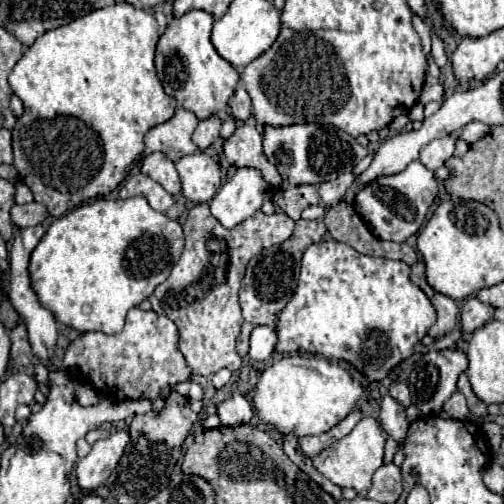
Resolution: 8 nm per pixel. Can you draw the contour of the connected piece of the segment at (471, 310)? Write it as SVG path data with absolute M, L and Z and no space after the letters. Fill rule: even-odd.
M468 297L468 301L462 307L460 313L460 323L462 323L462 333L472 333L478 327L482 327L486 321L492 319L494 309L482 301L478 301L476 297Z

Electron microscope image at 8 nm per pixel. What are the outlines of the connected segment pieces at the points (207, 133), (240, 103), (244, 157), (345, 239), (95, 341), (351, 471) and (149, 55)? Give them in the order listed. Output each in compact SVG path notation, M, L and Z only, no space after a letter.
M216 115L200 121L198 127L196 127L196 131L194 131L194 135L192 135L194 145L196 145L200 151L208 149L208 147L220 137L220 125L222 125L222 121L220 121L220 117L216 117Z
M244 87L236 89L236 93L228 101L228 107L230 107L230 113L234 115L234 119L238 119L238 121L246 121L252 117L252 103L250 103Z
M242 123L236 127L230 139L224 143L224 155L228 163L236 167L254 167L260 169L264 179L272 183L274 187L280 185L280 175L276 167L268 161L268 157L262 151L262 135L252 123Z
M340 201L334 205L332 211L334 213L328 213L324 221L326 221L328 233L336 241L346 243L352 249L366 255L380 255L378 239L370 233L370 229L360 219L360 215L356 215L356 209L352 205L348 205L346 201Z
M130 309L126 325L116 335L84 333L74 339L62 359L64 371L76 369L78 377L90 383L100 395L112 401L124 399L158 399L164 387L174 387L190 379L190 367L178 351L178 329L166 315L154 311Z
M364 417L358 421L358 425L342 439L338 439L336 443L332 443L330 447L326 447L320 455L316 455L314 467L326 477L330 479L334 485L338 487L352 487L356 489L360 495L366 495L368 487L372 485L372 475L374 471L382 465L382 453L384 453L384 441L386 441L386 433L382 431L380 423L372 417Z
M114 3L112 7L104 7L104 9L96 9L64 27L58 27L58 29L52 29L52 31L46 31L40 39L34 41L34 45L22 55L22 59L14 65L10 77L8 77L8 83L12 87L12 91L22 99L24 103L24 113L22 117L18 117L14 129L12 129L12 147L14 147L14 165L20 173L20 179L32 189L34 193L34 201L36 203L42 203L48 213L52 217L62 217L66 211L74 209L76 205L88 201L88 199L94 199L94 197L100 197L100 195L106 195L110 191L114 191L122 179L128 175L132 163L142 155L140 151L144 149L142 145L142 139L146 135L146 131L158 123L164 123L168 121L174 111L176 111L176 101L172 97L168 97L162 89L162 83L158 81L156 77L156 69L154 69L154 49L156 49L156 43L158 43L158 23L154 19L154 15L150 11L144 11L144 9L136 9L134 5L130 3Z

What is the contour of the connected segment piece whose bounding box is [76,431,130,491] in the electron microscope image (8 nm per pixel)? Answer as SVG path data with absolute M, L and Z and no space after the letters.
M116 431L108 439L96 441L92 445L92 451L86 457L78 459L76 477L80 489L94 491L98 485L102 485L116 469L128 441L130 437L126 431Z

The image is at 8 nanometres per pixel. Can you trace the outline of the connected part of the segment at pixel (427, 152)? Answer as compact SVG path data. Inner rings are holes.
M446 135L442 139L434 139L428 145L424 145L418 159L422 161L422 165L426 169L436 171L438 167L442 167L446 163L448 157L452 157L452 153L454 153L454 139L450 135Z

